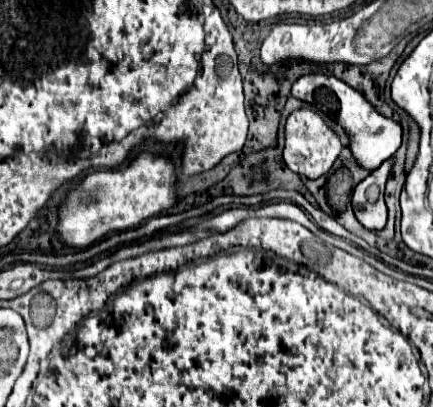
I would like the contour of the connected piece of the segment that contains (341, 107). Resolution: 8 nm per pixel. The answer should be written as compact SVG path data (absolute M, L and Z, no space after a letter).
M307 74L307 76L301 76L299 80L295 80L295 84L291 88L291 94L295 98L307 102L307 104L313 104L317 110L325 112L327 116L335 118L343 126L343 130L351 136L353 156L367 170L379 168L401 146L401 126L395 120L385 118L381 112L377 112L371 106L371 102L359 90L351 88L349 84L335 78L333 74Z

